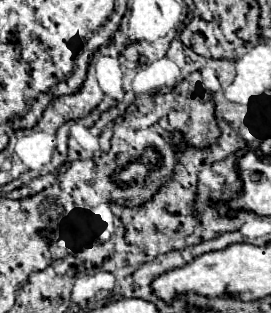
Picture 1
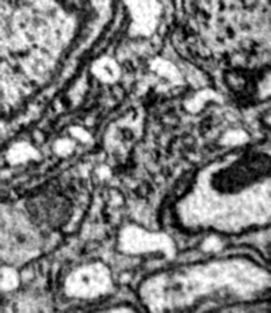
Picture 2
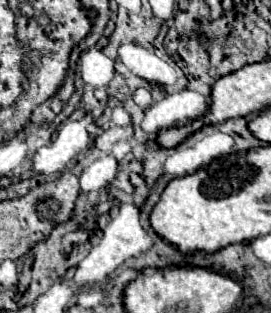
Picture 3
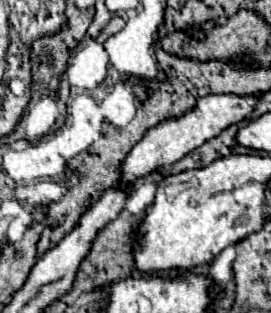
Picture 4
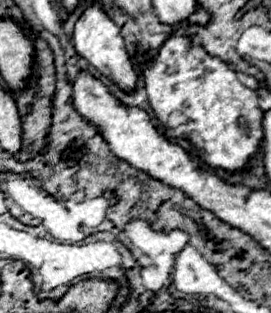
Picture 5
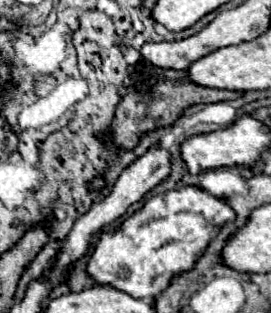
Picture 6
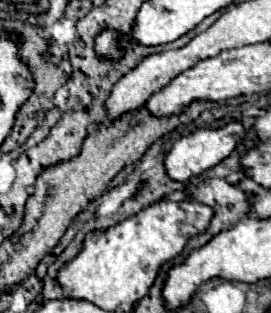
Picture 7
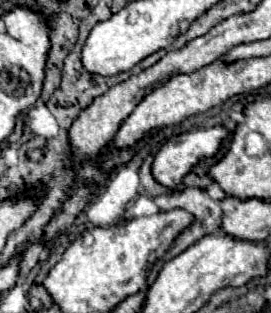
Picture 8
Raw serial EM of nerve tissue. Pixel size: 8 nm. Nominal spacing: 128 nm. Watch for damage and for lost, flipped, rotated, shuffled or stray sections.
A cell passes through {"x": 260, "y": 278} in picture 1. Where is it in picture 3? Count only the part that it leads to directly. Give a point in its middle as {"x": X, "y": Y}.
{"x": 175, "y": 300}

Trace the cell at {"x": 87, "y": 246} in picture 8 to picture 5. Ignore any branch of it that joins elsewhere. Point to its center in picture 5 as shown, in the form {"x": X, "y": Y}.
{"x": 225, "y": 119}

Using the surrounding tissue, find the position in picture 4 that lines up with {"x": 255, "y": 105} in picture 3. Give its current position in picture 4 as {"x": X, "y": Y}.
{"x": 258, "y": 108}

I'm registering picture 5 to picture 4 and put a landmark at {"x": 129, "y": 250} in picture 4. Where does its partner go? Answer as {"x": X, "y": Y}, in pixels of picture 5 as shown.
{"x": 231, "y": 145}

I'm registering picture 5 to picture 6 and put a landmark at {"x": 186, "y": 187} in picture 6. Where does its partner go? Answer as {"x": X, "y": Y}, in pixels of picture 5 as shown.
{"x": 159, "y": 100}

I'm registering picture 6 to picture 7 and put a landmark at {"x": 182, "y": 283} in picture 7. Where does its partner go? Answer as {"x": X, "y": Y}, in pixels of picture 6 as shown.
{"x": 184, "y": 282}

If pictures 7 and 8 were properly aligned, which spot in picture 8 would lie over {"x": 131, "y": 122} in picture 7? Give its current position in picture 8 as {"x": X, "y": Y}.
{"x": 131, "y": 122}

